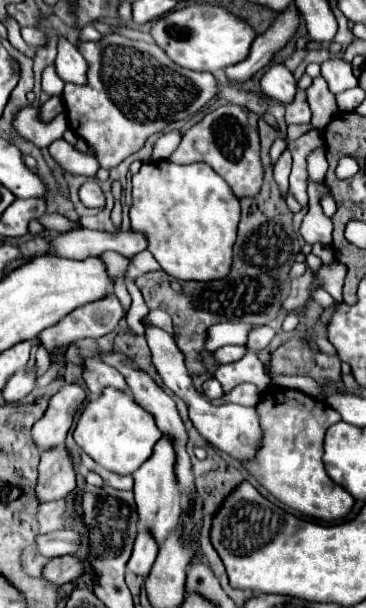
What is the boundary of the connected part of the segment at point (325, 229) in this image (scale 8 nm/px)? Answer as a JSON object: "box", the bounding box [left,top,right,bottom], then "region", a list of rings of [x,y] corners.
{"box":[300,182,332,244],"region":[[[314,182],[308,184],[308,196],[310,196],[310,210],[308,214],[304,216],[304,222],[302,222],[302,228],[300,228],[300,234],[302,238],[308,242],[312,240],[310,244],[316,242],[322,242],[322,244],[332,244],[332,224],[330,224],[330,218],[324,216],[322,208],[320,208],[320,194],[328,190],[326,184],[318,186]]]}

